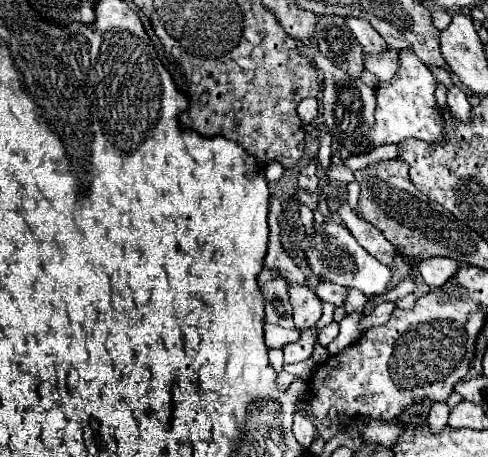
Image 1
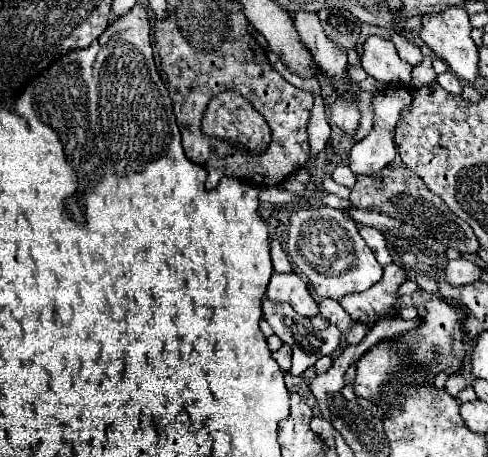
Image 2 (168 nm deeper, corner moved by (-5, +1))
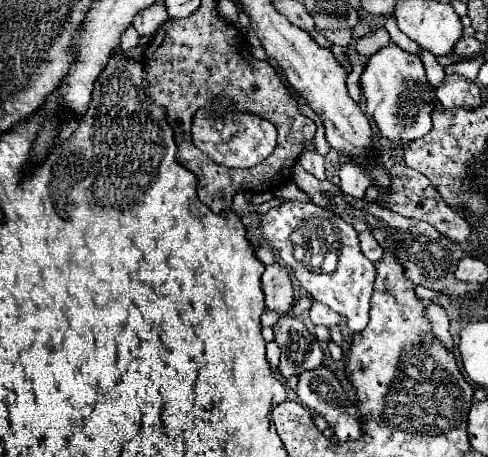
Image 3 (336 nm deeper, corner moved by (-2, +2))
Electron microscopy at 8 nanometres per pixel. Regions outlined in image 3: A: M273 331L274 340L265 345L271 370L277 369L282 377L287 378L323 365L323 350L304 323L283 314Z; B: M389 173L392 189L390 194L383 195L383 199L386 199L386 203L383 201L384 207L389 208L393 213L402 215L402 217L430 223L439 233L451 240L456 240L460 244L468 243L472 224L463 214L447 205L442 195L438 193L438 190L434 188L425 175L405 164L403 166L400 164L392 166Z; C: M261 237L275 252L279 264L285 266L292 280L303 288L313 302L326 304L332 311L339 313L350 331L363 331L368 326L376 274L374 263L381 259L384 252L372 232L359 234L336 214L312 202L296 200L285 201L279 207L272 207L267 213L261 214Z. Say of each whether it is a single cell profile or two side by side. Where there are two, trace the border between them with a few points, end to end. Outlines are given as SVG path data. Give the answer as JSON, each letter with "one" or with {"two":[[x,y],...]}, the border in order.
{"A":{"two":[[273,341],[280,352],[277,368]]},"B":"one","C":{"two":[[359,234],[359,249],[373,263]]}}

